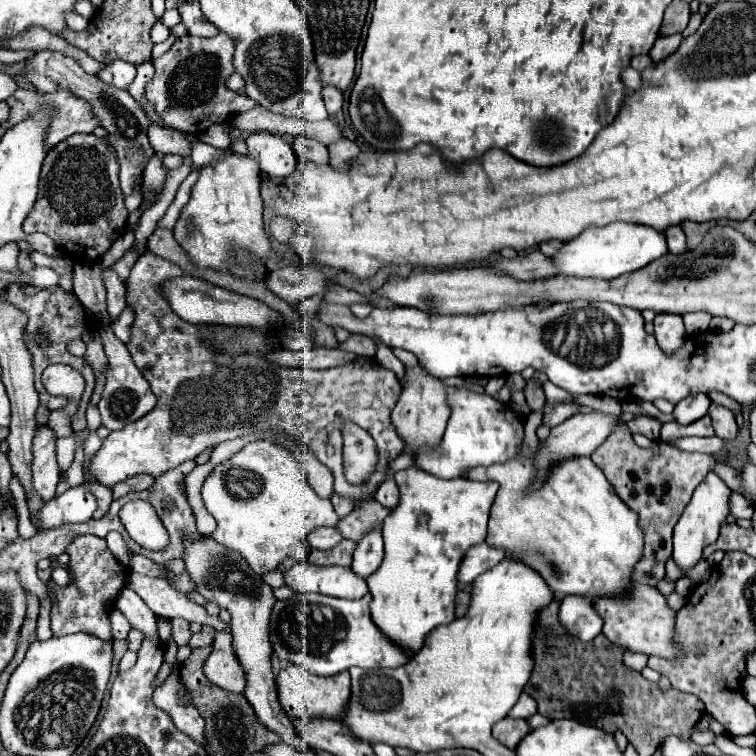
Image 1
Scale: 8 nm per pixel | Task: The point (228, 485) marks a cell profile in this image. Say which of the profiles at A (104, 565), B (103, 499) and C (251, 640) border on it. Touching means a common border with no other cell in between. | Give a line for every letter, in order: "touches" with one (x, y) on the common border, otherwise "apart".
A: apart
B: apart
C: touches (236, 552)

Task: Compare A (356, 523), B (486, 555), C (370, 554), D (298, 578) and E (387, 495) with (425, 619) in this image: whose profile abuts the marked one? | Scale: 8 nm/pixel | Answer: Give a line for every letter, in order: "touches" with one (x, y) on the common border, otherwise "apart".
A: touches (384, 519)
B: touches (462, 557)
C: touches (383, 556)
D: touches (367, 585)
E: touches (398, 491)

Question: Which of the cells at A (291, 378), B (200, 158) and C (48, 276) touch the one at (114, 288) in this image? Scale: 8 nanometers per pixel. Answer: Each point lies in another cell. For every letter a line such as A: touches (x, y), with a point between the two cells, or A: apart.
A: touches (126, 292)
B: apart
C: apart

